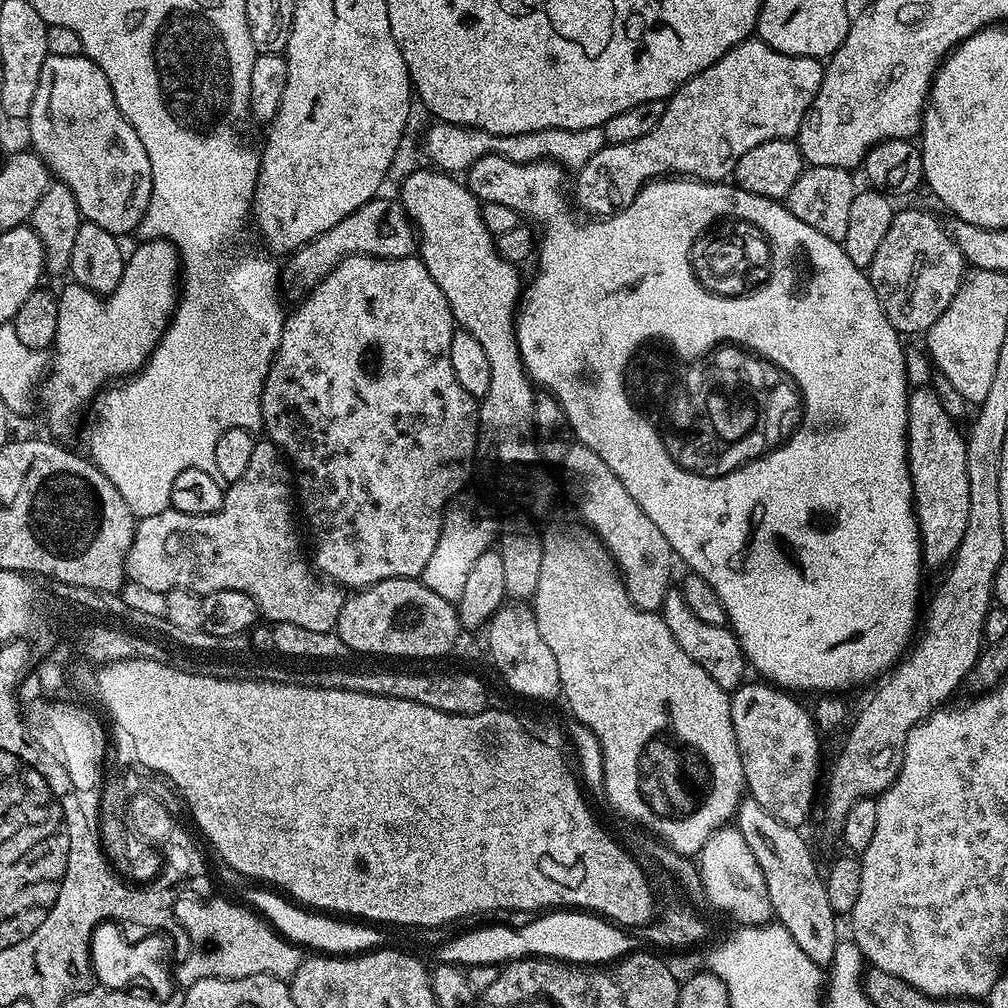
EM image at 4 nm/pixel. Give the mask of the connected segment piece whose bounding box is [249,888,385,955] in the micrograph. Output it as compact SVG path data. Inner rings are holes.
M261 888L250 898L251 907L285 940L314 952L329 955L357 955L381 947L384 943L383 929L372 924L347 920L327 913L311 910L284 899L277 891ZM284 900L286 901L284 901Z

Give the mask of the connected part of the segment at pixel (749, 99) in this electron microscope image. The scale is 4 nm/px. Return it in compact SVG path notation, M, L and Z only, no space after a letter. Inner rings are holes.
M758 38L744 40L722 54L722 58L714 62L714 66L699 72L669 96L664 106L662 122L658 122L658 126L654 126L654 130L650 130L646 138L607 145L598 150L598 154L594 154L594 158L590 158L586 166L578 169L575 173L575 203L580 203L588 211L589 217L603 218L615 216L617 212L627 209L650 180L672 177L727 181L735 173L738 158L742 158L746 150L754 150L754 146L762 146L762 142L795 137L802 126L806 110L810 110L822 86L823 77L824 64L821 61L809 56L782 54Z

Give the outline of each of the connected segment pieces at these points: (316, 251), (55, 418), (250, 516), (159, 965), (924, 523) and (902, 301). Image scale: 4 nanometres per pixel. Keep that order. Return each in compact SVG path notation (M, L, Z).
M377 198L366 202L358 210L354 210L354 214L350 214L346 218L342 218L342 222L338 222L338 226L330 226L330 230L326 230L322 234L318 234L318 238L314 238L310 242L306 242L297 248L295 252L287 257L288 260L284 264L284 288L288 291L288 296L292 302L299 302L311 292L314 286L320 284L320 279L326 274L330 274L330 270L343 257L346 256L381 256L387 260L397 260L398 258L406 258L413 255L418 248L418 232L414 227L412 219L408 216L408 211L404 209L404 205L399 199L383 200Z
M144 240L125 259L122 282L118 282L112 292L101 295L75 282L68 282L59 290L57 334L50 347L50 367L42 380L44 393L38 396L39 403L40 400L44 403L44 416L50 427L70 427L79 418L87 400L88 403L95 401L105 386L121 378L131 378L144 367L176 310L181 272L180 254L169 240Z
M264 438L257 442L254 454L250 454L250 466L246 466L246 474L242 474L242 478L238 478L233 484L227 485L222 506L209 516L169 510L153 516L139 517L132 545L124 559L125 577L131 583L133 580L138 587L145 588L145 593L148 594L167 594L176 588L185 588L186 591L200 596L218 590L238 590L252 599L257 613L263 619L265 616L269 622L292 623L312 631L333 631L344 605L346 592L341 585L333 582L325 583L325 588L316 584L317 573L306 555L306 548L300 545L300 536L296 533L295 522L292 521L294 488L281 456L280 449L271 440Z
M104 921L91 934L91 964L95 981L104 988L138 989L149 992L160 1000L174 994L172 978L166 968L167 942L160 934L146 934L144 938L128 942L115 921Z
M931 387L917 388L908 393L908 473L912 479L912 503L916 513L916 524L920 527L920 551L925 565L943 569L955 556L958 546L962 542L962 534L966 534L966 518L970 518L970 478L966 478L966 446L968 445L965 433L959 432L957 421L953 420L946 410L942 410L942 402L937 398Z
M904 208L893 215L890 230L886 230L886 238L882 238L882 243L878 245L878 251L866 269L866 275L890 326L894 326L894 330L901 334L924 334L930 326L934 326L934 322L938 322L938 318L942 318L942 310L948 308L954 294L964 283L966 261L958 246L954 246L954 242L948 237L941 217L931 216L920 208Z

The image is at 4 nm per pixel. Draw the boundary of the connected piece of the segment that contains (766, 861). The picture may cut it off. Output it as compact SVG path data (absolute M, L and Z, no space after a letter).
M751 798L740 801L734 827L742 834L742 838L746 838L754 858L758 858L758 866L762 866L773 917L786 930L790 930L790 938L798 942L798 947L805 952L806 958L810 958L810 962L821 966L831 965L838 939L838 917L826 894L822 868L820 872L811 846L800 837L801 829L786 826L786 822L778 822L774 814L762 810L762 806L758 806L758 802Z

